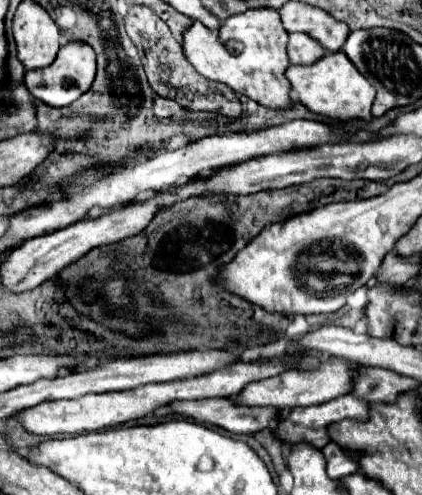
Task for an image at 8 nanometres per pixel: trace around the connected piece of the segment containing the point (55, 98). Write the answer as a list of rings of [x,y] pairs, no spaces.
[[[67,43],[59,49],[57,59],[49,67],[29,71],[25,75],[25,85],[39,101],[43,101],[51,107],[67,107],[73,101],[77,101],[91,87],[93,77],[95,77],[95,53],[93,53],[91,45]]]

